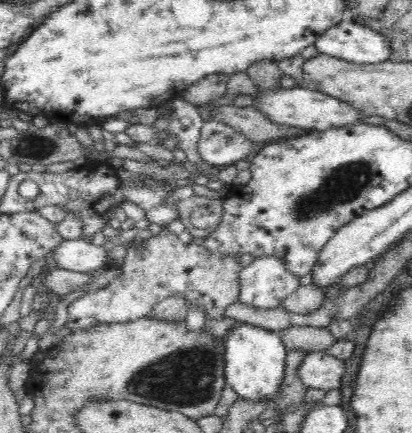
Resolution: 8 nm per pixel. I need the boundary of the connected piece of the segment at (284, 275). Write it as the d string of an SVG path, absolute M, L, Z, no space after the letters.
M260 256L240 271L240 288L238 302L255 306L256 308L276 308L290 296L300 285L300 276L287 271L281 258L275 256Z

